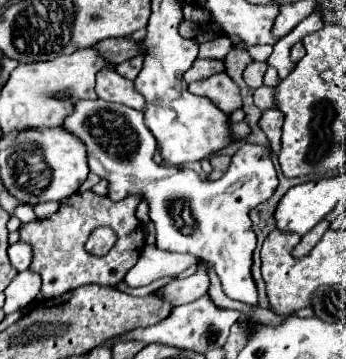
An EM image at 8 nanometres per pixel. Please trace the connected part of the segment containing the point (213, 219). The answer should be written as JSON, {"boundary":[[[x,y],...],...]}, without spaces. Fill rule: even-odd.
{"boundary":[[[100,98],[76,102],[72,114],[64,118],[62,126],[84,142],[88,150],[88,166],[94,174],[110,182],[108,196],[114,202],[128,194],[142,194],[148,200],[150,220],[156,226],[156,246],[160,250],[188,252],[208,260],[228,298],[254,306],[258,304],[256,284],[250,274],[256,234],[248,212],[268,200],[278,186],[268,146],[242,144],[232,156],[226,174],[210,182],[192,170],[156,164],[152,160],[156,140],[144,126],[142,112],[124,104]]]}

